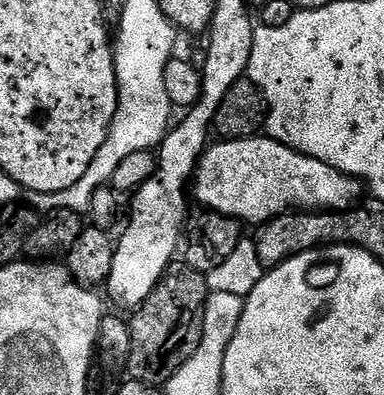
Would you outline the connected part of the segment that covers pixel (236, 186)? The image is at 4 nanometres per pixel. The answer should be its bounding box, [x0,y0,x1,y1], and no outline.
[193,134,360,226]

